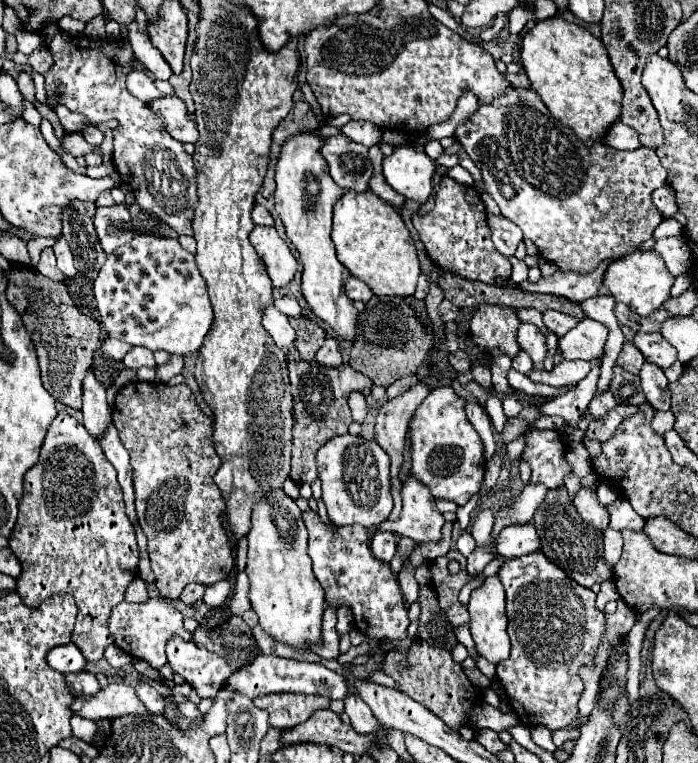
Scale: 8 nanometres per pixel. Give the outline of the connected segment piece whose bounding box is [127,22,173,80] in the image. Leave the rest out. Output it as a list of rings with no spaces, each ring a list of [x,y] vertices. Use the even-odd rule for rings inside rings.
[[[137,22],[131,24],[129,28],[129,42],[133,46],[133,52],[135,56],[145,64],[147,70],[151,70],[155,74],[155,78],[161,78],[161,80],[169,80],[173,76],[173,70],[171,66],[165,64],[165,58],[161,56],[161,52],[151,44],[149,36],[145,32],[141,32],[137,28]]]

